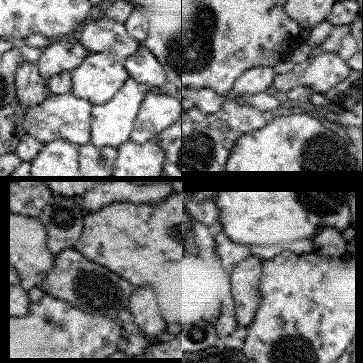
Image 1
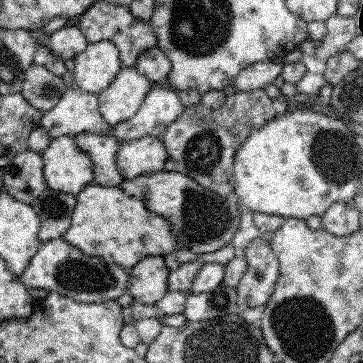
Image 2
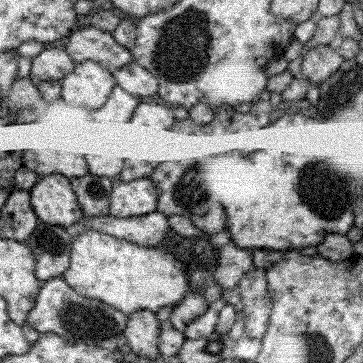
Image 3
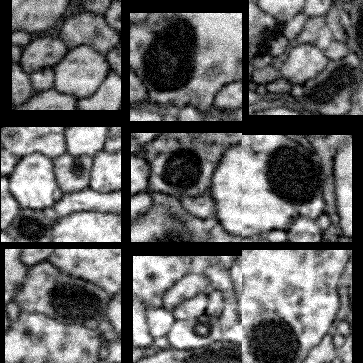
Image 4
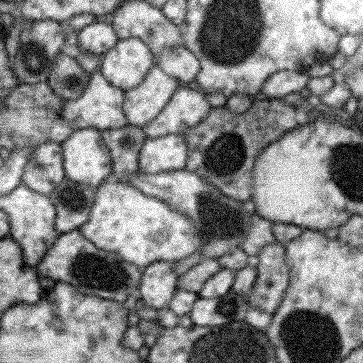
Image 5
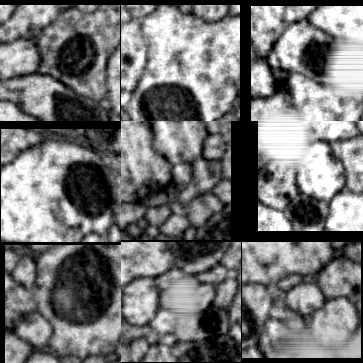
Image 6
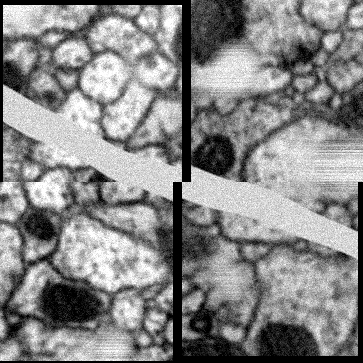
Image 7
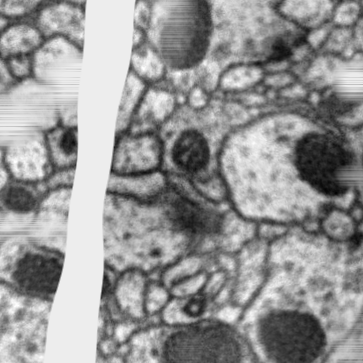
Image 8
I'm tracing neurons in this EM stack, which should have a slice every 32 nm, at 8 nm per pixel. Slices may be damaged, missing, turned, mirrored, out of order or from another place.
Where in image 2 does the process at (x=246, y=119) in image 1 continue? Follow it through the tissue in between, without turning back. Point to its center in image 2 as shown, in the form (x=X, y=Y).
(x=202, y=144)

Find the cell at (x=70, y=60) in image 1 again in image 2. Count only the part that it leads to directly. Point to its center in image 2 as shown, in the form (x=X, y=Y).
(x=67, y=42)

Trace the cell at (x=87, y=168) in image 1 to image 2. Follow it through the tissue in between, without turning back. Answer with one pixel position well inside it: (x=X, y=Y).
(x=102, y=147)

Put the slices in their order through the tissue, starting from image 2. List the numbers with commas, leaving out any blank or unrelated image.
2, 6, 5, 7, 3, 8, 4, 1

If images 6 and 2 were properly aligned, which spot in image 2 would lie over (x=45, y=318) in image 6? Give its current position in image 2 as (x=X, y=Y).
(x=163, y=52)

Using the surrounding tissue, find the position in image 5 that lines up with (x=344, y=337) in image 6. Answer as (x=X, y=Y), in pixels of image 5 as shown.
(x=135, y=78)

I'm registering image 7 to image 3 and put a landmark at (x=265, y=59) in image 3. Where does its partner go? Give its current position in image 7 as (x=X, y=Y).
(x=291, y=56)

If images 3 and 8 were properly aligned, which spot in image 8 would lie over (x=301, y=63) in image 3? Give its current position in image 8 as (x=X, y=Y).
(x=308, y=68)

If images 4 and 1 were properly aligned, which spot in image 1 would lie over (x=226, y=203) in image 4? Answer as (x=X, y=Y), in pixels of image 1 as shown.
(x=231, y=211)

